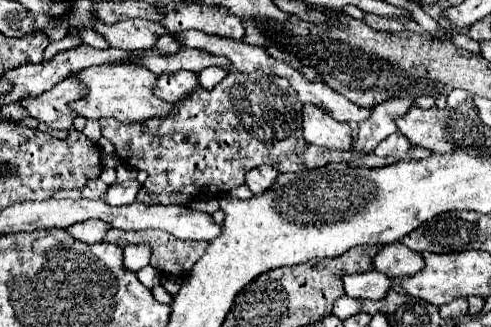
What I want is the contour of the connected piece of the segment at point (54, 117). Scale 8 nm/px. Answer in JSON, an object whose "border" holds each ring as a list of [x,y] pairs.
{"border":[[[64,79],[38,97],[22,97],[18,105],[50,129],[70,129],[76,113],[68,107],[68,103],[82,95],[86,95],[86,89],[80,83]]]}

